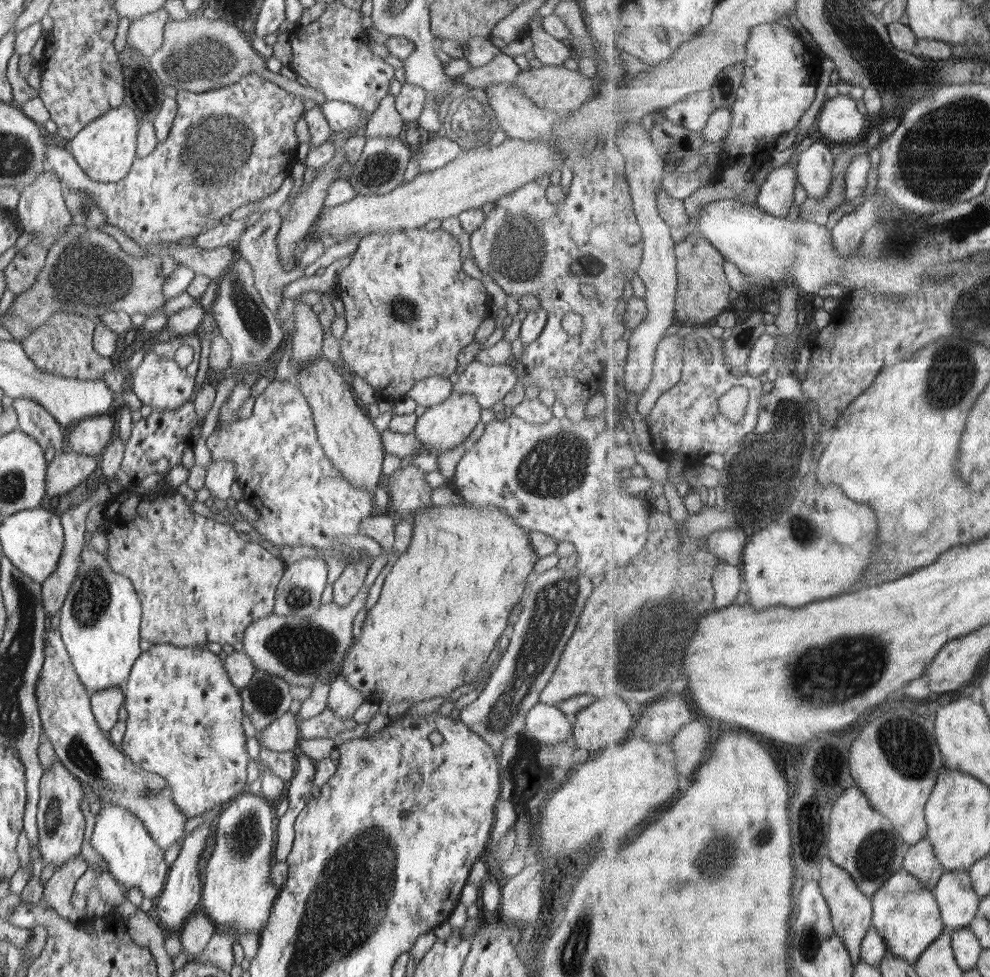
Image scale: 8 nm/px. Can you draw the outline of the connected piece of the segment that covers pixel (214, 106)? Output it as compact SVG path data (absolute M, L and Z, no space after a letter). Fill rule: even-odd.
M251 72L246 76L240 78L238 82L231 84L230 86L218 87L216 90L209 91L189 91L178 90L177 97L177 113L169 130L169 135L163 140L157 143L154 150L150 154L143 157L135 157L135 162L130 169L130 172L119 180L119 182L103 183L88 178L87 174L79 167L73 154L63 147L49 145L46 147L47 164L58 175L59 180L63 184L67 184L72 190L83 190L87 192L89 197L102 209L105 220L108 225L118 227L125 235L128 235L133 241L135 241L141 248L146 247L152 243L164 244L164 243L176 243L182 238L198 237L201 232L211 230L220 225L220 220L223 216L228 216L236 208L250 204L250 202L260 202L264 200L270 194L274 194L280 188L284 178L291 174L291 168L297 158L296 148L298 148L298 137L296 137L296 122L303 116L304 105L303 99L298 96L290 94L284 90L281 86L278 86L272 80L268 80L263 76L260 76L256 72Z

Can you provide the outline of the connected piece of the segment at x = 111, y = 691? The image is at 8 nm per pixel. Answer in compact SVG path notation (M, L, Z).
M110 687L90 694L91 710L100 730L106 735L118 722L118 712L125 702L123 688Z

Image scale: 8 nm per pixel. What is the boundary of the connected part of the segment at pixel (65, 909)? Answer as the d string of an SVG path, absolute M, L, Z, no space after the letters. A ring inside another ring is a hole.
M80 855L70 859L56 869L43 888L43 900L47 906L72 923L81 922L88 914L86 908L78 910L71 903L71 894L75 890L75 882L90 868Z

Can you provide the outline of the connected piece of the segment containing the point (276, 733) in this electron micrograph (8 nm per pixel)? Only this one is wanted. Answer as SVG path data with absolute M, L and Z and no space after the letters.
M286 712L282 717L272 722L268 728L264 728L260 732L260 736L256 736L260 745L264 745L266 749L276 753L290 753L296 748L298 738L300 719L291 712Z

